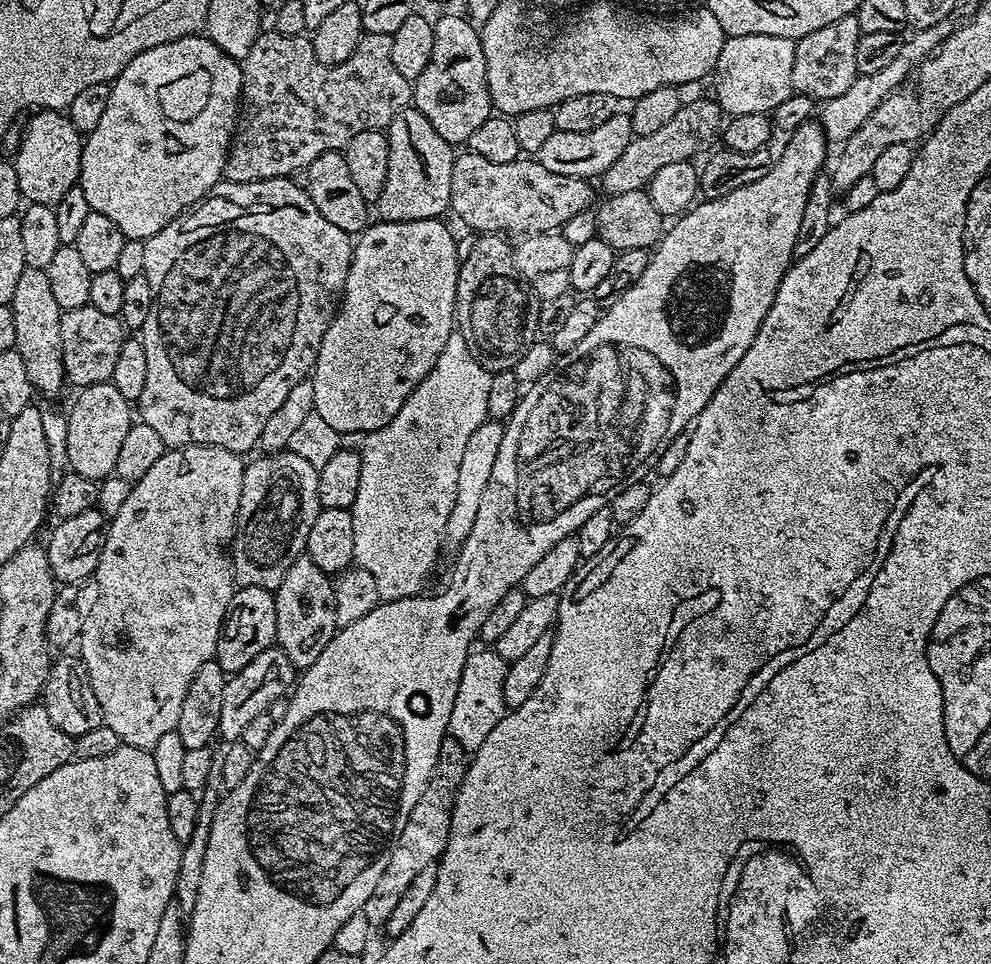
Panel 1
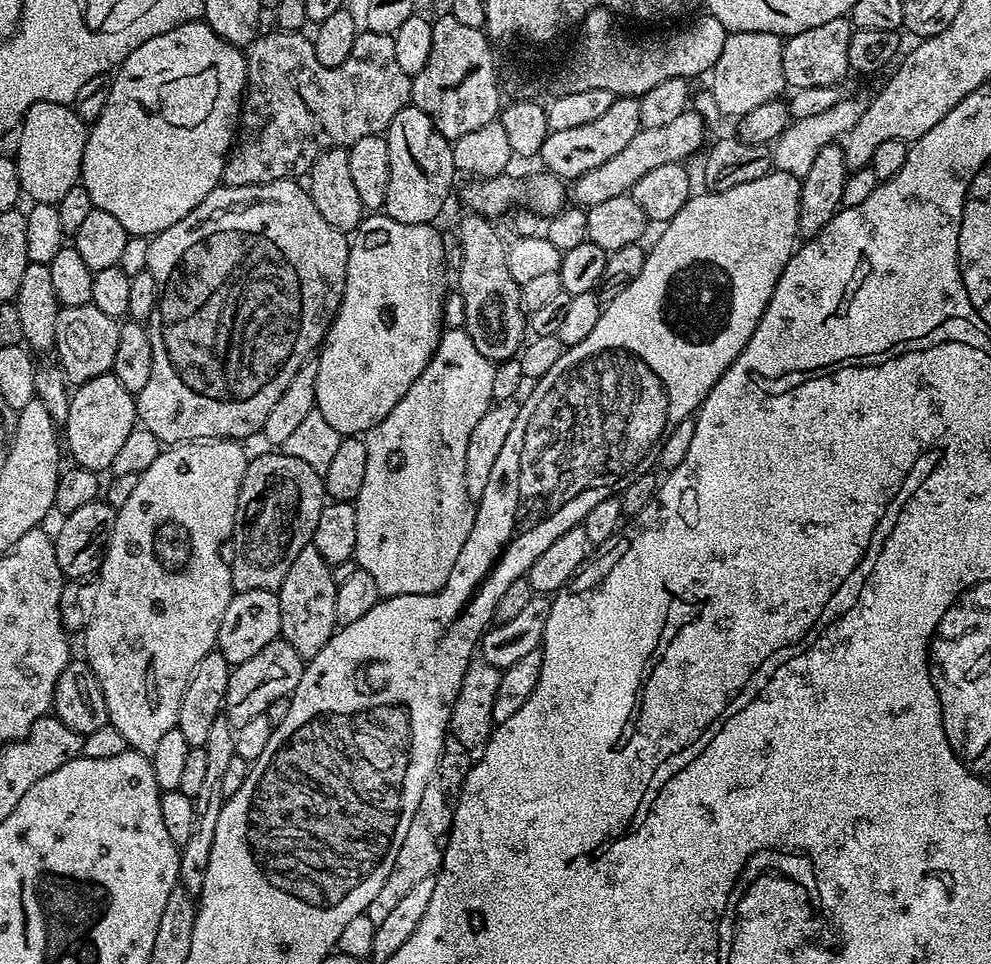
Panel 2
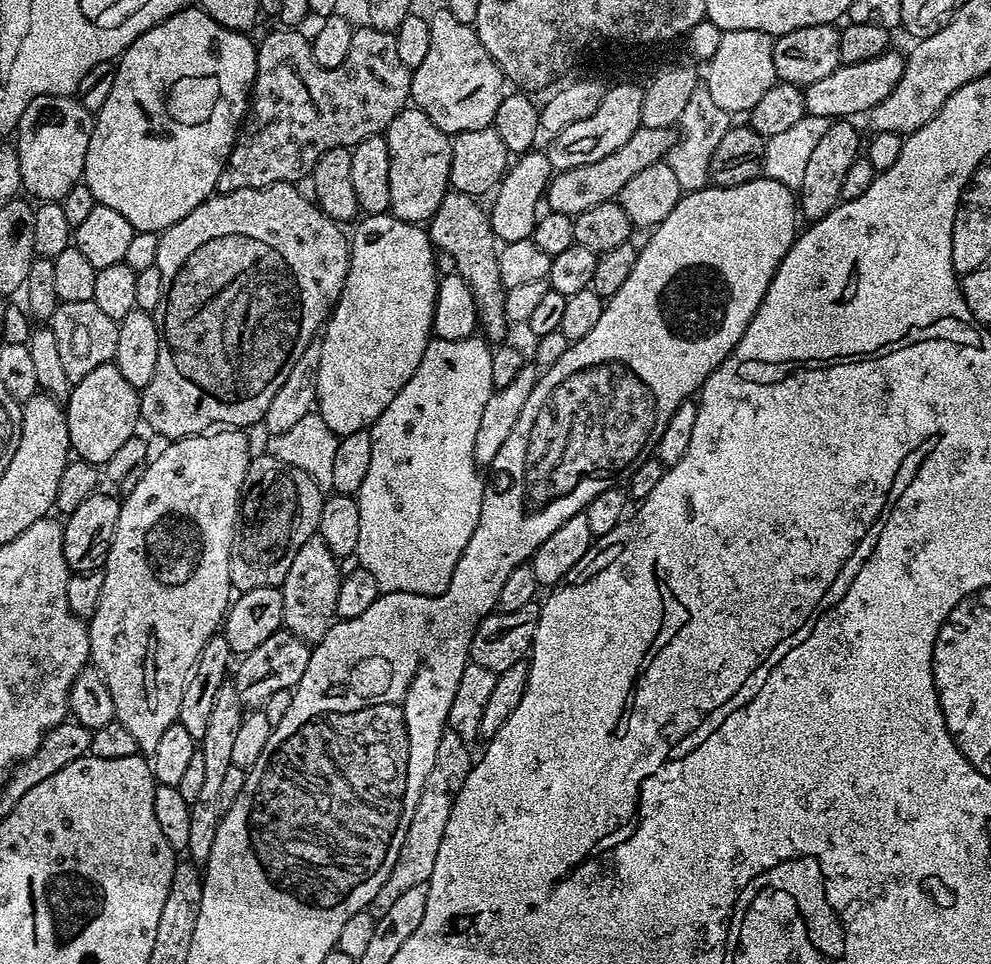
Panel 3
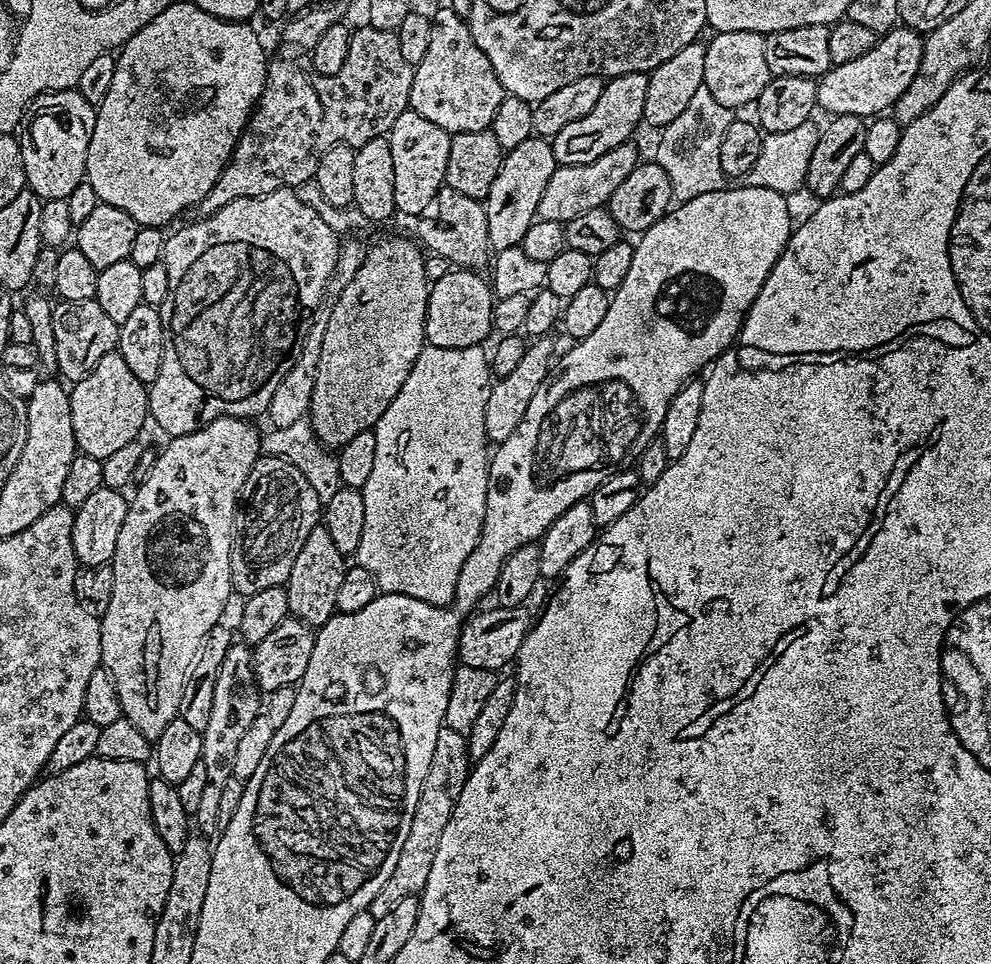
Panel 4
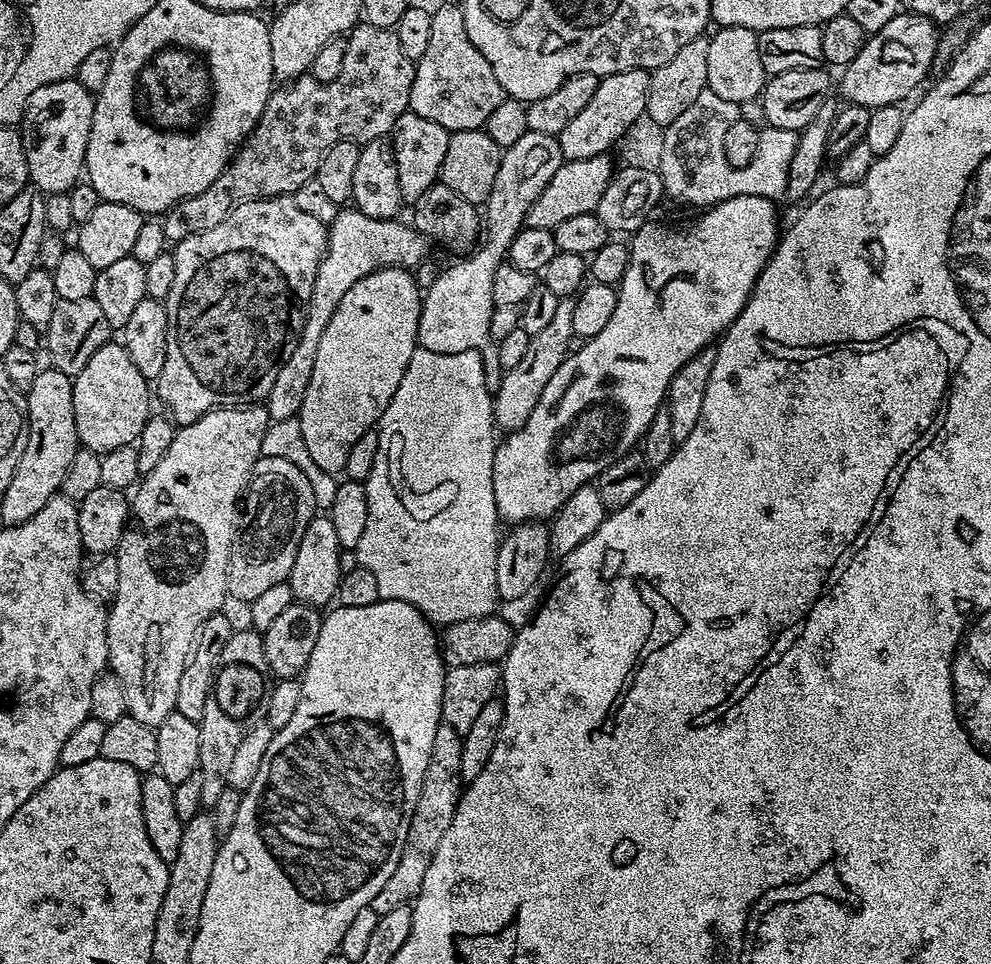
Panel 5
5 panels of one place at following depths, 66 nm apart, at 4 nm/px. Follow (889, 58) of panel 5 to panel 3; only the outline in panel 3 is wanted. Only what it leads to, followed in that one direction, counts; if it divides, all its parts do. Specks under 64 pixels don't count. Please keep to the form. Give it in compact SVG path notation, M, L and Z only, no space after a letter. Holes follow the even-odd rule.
M889 50L881 54L878 58L872 58L870 62L858 62L857 64L841 64L832 74L821 78L818 82L809 84L803 89L804 93L804 111L809 116L817 116L818 118L826 118L831 121L833 118L855 118L859 112L864 114L871 113L874 106L878 106L878 102L882 102L882 98L886 98L886 94L890 94L890 90L894 90L894 86L898 86L898 78L902 78L904 70L905 57L899 56L895 50Z

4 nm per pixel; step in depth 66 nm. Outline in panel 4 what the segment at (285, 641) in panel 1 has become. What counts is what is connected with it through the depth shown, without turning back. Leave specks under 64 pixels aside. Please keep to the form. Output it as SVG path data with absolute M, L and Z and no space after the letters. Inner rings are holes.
M322 526L310 530L306 542L302 542L302 550L298 550L298 558L294 558L294 567L290 569L287 582L288 611L295 619L304 624L319 626L336 615L338 602L338 586L342 583L346 558L334 547L330 539L330 530Z

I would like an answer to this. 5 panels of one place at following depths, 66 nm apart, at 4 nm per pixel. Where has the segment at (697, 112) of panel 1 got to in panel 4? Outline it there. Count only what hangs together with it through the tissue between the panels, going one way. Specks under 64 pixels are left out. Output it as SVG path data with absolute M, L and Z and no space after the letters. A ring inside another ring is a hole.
M635 143L614 146L602 158L594 158L589 164L561 164L550 174L550 182L546 182L546 190L538 202L537 217L550 222L566 225L570 218L578 218L578 214L586 214L586 210L603 208L608 200L618 190L618 185L630 175L642 156L636 153Z

